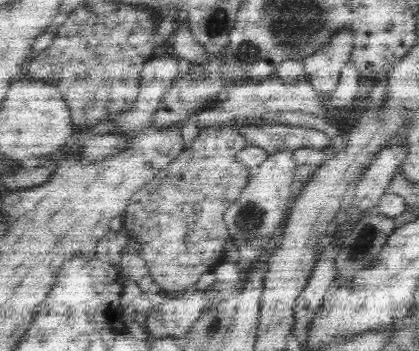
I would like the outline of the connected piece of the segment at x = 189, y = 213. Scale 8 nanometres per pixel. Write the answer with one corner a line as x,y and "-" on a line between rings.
231,122
217,127
203,127
199,136
167,168
160,170
131,196
130,205
122,214
123,234
139,244
137,252
145,260
153,283
159,285
164,292
169,292
168,296
176,296
181,290
193,291
201,274
223,262
223,250
229,238
223,216
227,208
239,200
251,174
251,169
235,157
250,143
243,137
243,133
232,133
235,129
236,126

